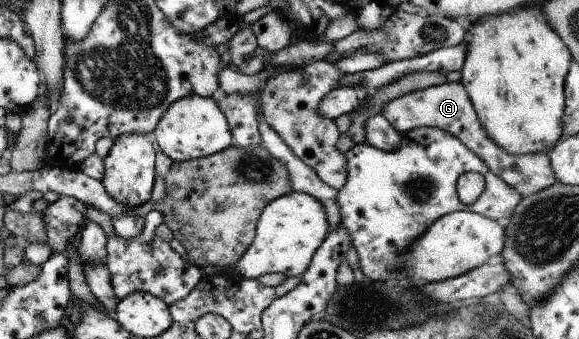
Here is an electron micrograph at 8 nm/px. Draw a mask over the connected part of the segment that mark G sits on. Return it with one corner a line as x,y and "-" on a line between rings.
447,80
443,84
409,92
394,98
383,106
381,114
400,133
415,128
433,127
455,136
457,140
461,141
461,144
465,145
465,148
469,148
475,156
479,156
493,174
502,178
510,187
515,188
522,197
545,190
545,188
553,186
558,181
553,174
548,152
510,155
489,138
489,134
483,128
483,124
481,124
469,100
467,89
461,81
451,82

